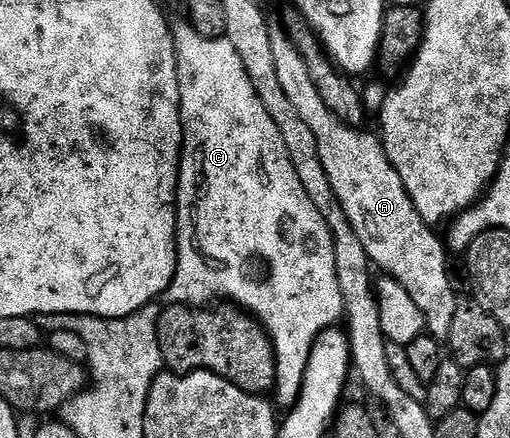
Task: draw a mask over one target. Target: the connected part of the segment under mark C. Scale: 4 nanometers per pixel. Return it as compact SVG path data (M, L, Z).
M182 18L179 24L175 23L173 25L172 31L174 33L174 48L178 51L178 81L180 82L180 98L182 99L182 166L178 173L178 202L183 213L190 212L190 244L183 243L179 249L178 256L178 270L174 275L174 280L170 284L168 289L169 299L174 302L185 302L191 306L206 306L211 302L233 302L237 307L255 315L259 320L262 321L266 326L266 331L270 333L270 339L274 342L274 347L276 349L276 355L278 358L278 375L279 382L276 386L276 393L278 392L277 403L283 404L286 410L293 408L294 404L298 401L298 396L302 393L303 381L307 378L307 364L311 359L311 352L314 349L314 344L317 343L318 337L326 331L327 328L333 328L339 323L338 319L341 321L343 319L346 303L342 297L342 290L340 288L340 278L338 277L338 267L336 266L336 246L334 245L334 232L330 228L330 224L326 221L323 209L317 208L312 202L312 198L307 194L304 182L300 182L300 174L296 170L296 166L292 158L290 157L290 151L288 146L284 142L282 137L282 131L278 128L277 122L274 121L274 116L270 113L254 83L252 78L236 46L229 40L229 38L207 38L205 36L199 35L198 31L194 29L194 25L190 23L189 19Z

